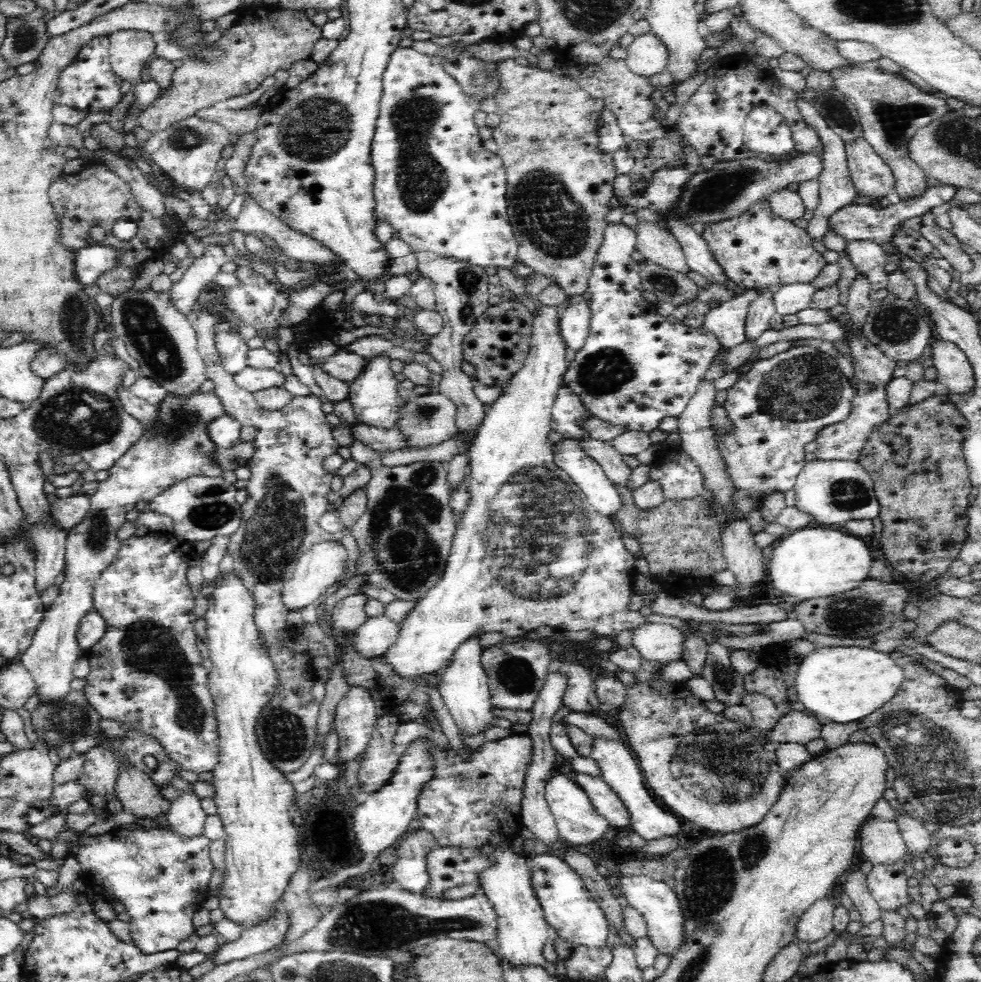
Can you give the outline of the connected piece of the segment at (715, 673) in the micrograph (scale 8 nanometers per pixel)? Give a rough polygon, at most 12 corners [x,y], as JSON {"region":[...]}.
{"region":[[710,642],[700,676],[715,700],[742,704],[744,675],[732,666],[730,648]]}

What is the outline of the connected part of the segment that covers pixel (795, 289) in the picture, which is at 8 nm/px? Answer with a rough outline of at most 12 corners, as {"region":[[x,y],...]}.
{"region":[[808,282],[778,287],[772,298],[784,316],[810,308],[816,288]]}

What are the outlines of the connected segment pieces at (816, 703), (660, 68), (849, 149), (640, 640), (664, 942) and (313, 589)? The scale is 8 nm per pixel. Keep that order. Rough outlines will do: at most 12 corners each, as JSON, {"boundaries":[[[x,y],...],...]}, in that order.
{"boundaries":[[[861,646],[816,647],[794,688],[820,723],[846,724],[898,692],[902,668]],[[652,32],[636,37],[625,62],[637,77],[667,71],[668,49]],[[860,136],[846,145],[858,195],[894,190],[891,168]],[[646,623],[631,640],[645,660],[682,660],[686,635]],[[618,873],[621,894],[646,919],[648,939],[672,958],[683,942],[674,889]],[[312,546],[285,581],[282,604],[302,610],[338,582],[347,551]]]}

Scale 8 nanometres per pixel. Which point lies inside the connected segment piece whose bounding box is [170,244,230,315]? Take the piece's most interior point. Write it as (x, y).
(192, 286)

